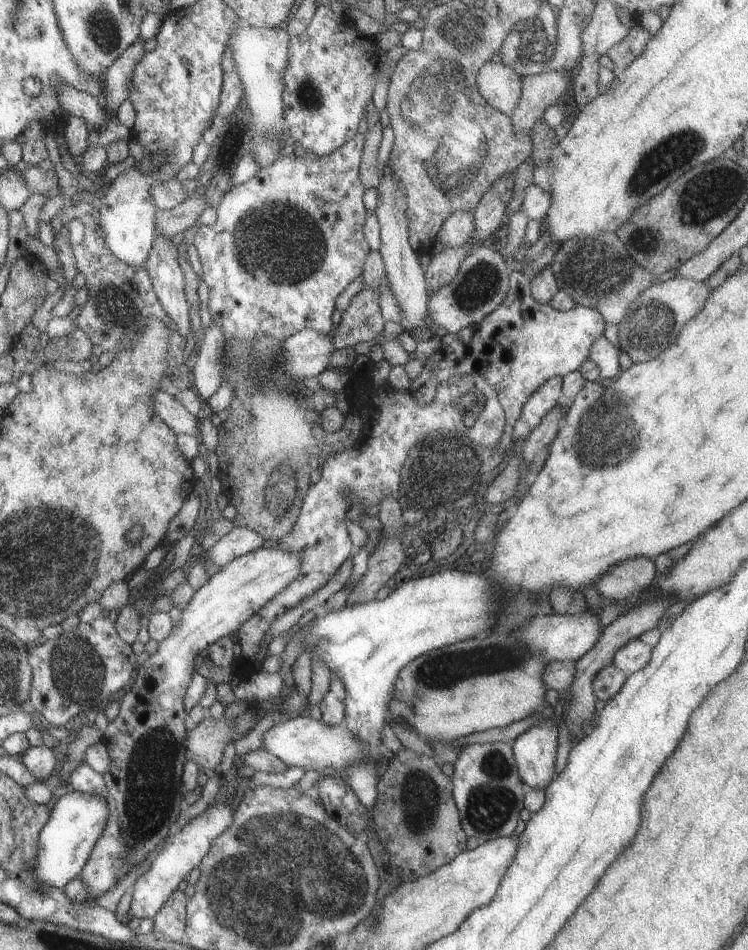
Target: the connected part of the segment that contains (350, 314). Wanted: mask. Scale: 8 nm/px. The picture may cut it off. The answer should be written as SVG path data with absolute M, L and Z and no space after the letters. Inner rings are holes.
M365 286L352 298L348 308L341 313L341 323L332 336L334 338L334 348L354 347L358 342L374 340L378 334L384 332L383 328L387 320L381 313L380 297L381 294L376 289Z

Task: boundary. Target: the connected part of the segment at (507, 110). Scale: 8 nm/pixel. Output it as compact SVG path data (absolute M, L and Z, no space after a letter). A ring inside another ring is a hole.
M490 60L478 71L477 88L481 100L510 117L518 106L523 79L513 68Z

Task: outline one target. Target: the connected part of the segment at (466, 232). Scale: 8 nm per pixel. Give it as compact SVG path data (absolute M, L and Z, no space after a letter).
M473 207L468 211L453 212L444 221L436 239L446 247L459 247L466 243L475 229L473 212Z

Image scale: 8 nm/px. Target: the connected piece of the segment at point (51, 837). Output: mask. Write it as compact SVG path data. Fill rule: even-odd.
M76 789L61 795L51 810L50 820L41 830L33 879L54 889L62 889L77 877L105 829L108 817L107 800L100 795L83 793Z

